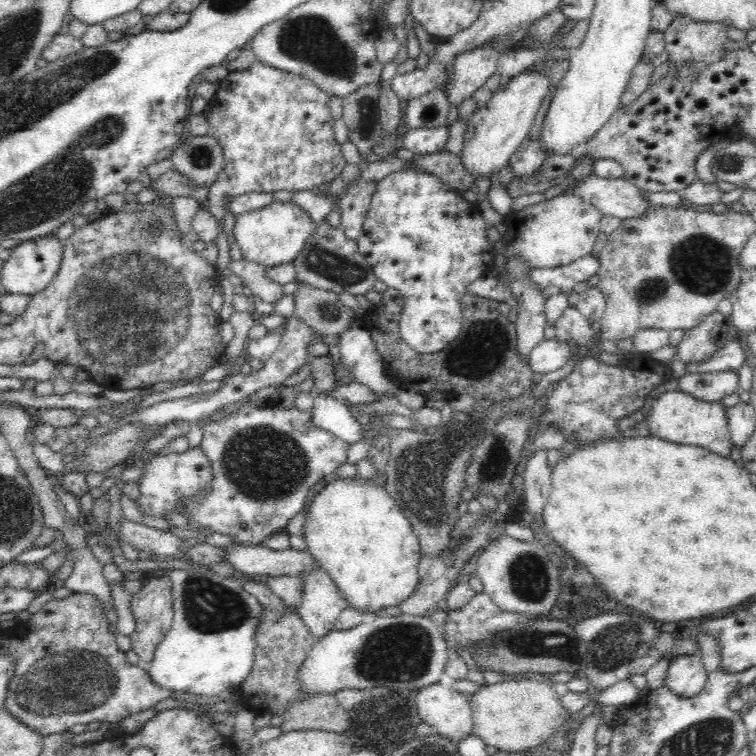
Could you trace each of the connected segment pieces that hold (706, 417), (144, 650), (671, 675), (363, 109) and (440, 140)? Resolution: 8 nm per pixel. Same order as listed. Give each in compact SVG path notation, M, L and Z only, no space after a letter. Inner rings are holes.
M677 388L666 390L653 400L650 413L643 418L643 421L652 436L668 442L702 447L720 456L728 457L736 455L736 450L730 441L726 409L721 401L698 400L695 396L690 396Z
M169 575L148 577L147 583L132 597L130 610L135 620L135 629L129 635L130 648L139 656L142 664L150 663L156 646L171 629L173 621L172 581Z
M677 655L677 658L670 661L665 686L680 697L691 698L706 686L708 674L700 657Z
M376 83L367 84L342 98L341 119L348 128L348 140L354 143L359 154L370 154L372 147L380 140L379 98L381 86Z
M448 126L438 128L403 129L402 146L415 154L432 154L444 150L448 140Z

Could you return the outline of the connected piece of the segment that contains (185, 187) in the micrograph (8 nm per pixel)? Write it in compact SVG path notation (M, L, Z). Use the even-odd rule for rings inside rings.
M169 170L158 177L154 182L154 189L160 191L165 198L186 196L194 198L198 202L204 202L208 198L211 186L198 186L192 183L185 174L177 170Z

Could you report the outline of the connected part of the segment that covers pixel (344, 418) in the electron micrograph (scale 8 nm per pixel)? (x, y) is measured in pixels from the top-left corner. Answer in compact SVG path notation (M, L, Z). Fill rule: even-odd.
M322 393L313 399L311 411L314 427L328 431L347 443L355 443L363 439L362 425L352 415L346 403L336 401L334 397Z

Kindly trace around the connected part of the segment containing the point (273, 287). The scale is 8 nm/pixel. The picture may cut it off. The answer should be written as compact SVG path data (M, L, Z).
M246 259L230 262L229 274L240 278L241 285L252 298L260 298L264 302L273 303L282 298L282 285L274 282L266 275L267 270L260 264L249 262Z

